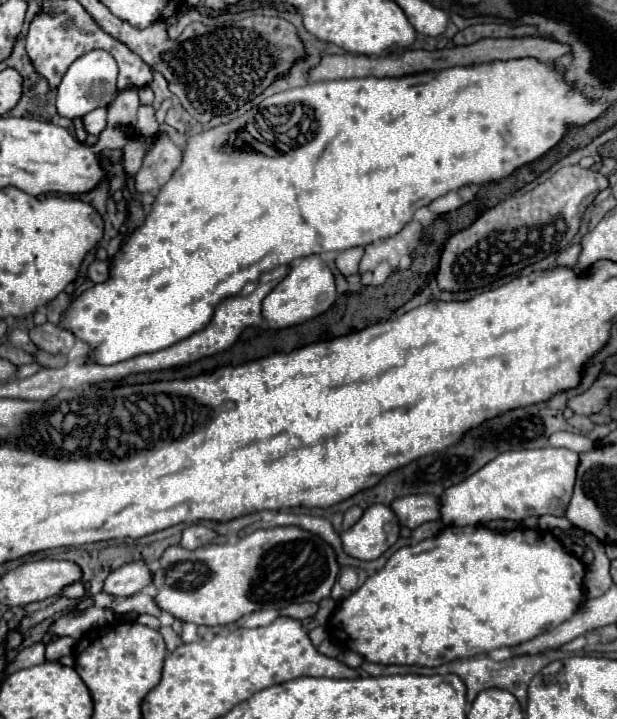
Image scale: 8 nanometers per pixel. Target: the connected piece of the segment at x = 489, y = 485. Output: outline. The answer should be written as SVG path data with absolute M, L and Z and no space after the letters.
M546 446L536 450L504 452L480 468L476 474L442 494L442 522L446 526L472 526L490 520L524 520L532 514L554 515L550 512L550 500L562 498L569 504L578 464L580 456L568 448Z

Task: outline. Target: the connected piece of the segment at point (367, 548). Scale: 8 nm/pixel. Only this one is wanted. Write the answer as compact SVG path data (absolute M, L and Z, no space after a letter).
M374 504L346 532L340 534L344 550L358 560L380 558L400 536L400 524L386 504Z

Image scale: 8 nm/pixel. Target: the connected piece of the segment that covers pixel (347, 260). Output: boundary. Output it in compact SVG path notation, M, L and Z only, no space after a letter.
M358 246L358 248L348 248L344 252L338 252L336 254L336 268L344 274L344 276L350 276L350 274L356 274L358 272L358 262L364 254L364 248Z

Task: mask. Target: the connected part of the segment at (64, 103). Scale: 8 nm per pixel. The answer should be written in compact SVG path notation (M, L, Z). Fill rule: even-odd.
M92 50L78 60L72 62L68 72L64 74L60 86L58 86L58 96L56 96L56 110L64 118L82 118L84 114L108 106L114 96L116 96L116 76L118 76L118 66L116 60L104 52L104 50Z

